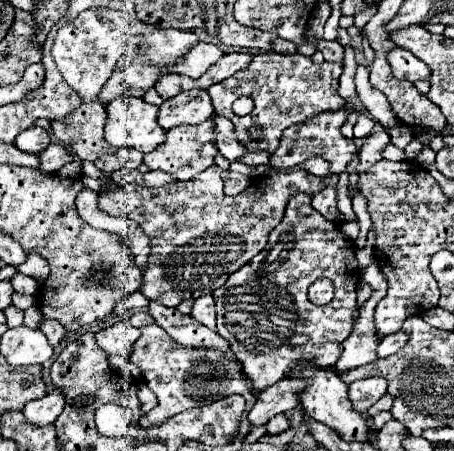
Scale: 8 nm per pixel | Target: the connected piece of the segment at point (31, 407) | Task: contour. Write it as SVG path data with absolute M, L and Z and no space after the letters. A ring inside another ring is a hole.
M52 388L46 396L30 400L24 406L24 416L32 424L52 424L64 408L64 394L60 388Z

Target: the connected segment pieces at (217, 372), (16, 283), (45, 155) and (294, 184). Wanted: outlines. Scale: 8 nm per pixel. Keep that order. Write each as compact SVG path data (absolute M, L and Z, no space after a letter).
M158 324L142 326L140 332L142 332L142 336L134 344L132 362L140 368L148 388L158 398L158 406L152 408L150 412L146 412L138 420L138 424L142 428L160 426L168 418L172 418L188 408L198 408L198 406L210 404L214 400L226 398L230 394L244 396L246 412L252 410L256 396L252 394L250 386L246 384L246 376L244 376L238 360L230 360L214 348L186 348L186 346L174 342Z
M18 273L11 280L14 291L21 294L33 295L39 288L38 282L29 276Z
M50 144L50 148L46 148L40 154L40 158L42 158L40 170L44 170L44 172L58 172L64 164L74 160L72 152L68 152L62 144Z
M210 166L206 172L200 172L194 176L194 180L188 182L174 182L162 188L148 188L138 184L124 184L116 190L100 192L98 194L98 208L102 212L120 212L140 224L140 228L150 236L154 254L150 256L150 264L144 270L144 282L140 286L140 292L158 304L164 306L178 306L184 300L196 300L202 294L212 294L216 288L220 288L232 272L242 268L250 262L252 256L264 250L268 242L268 234L272 228L276 228L284 216L284 208L288 198L294 192L314 192L322 190L324 184L336 184L338 176L330 176L326 180L320 180L306 170L296 170L290 174L274 174L262 180L252 180L250 186L240 192L238 196L226 196L222 192L222 180L220 180L220 168Z

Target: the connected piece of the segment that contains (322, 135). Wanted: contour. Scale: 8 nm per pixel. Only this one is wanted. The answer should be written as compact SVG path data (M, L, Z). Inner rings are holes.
M344 108L344 112L328 112L328 114L316 116L314 120L310 120L310 124L302 124L298 128L288 128L282 134L278 152L274 152L274 156L270 158L270 164L274 168L282 170L282 168L292 168L296 164L302 164L308 158L320 156L320 158L324 158L324 160L330 162L332 174L342 174L344 168L348 166L348 162L352 160L352 156L358 152L354 140L348 140L348 138L344 138L340 134L340 126L346 122L346 118L348 118L350 112L352 112L352 108Z

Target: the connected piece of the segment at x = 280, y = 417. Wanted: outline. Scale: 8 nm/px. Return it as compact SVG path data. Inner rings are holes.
M276 414L274 418L268 420L266 428L268 428L268 434L280 434L280 432L284 432L286 428L290 428L290 422L288 422L288 418L286 418L284 414Z

